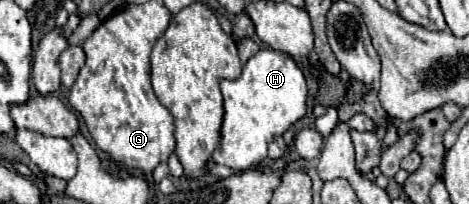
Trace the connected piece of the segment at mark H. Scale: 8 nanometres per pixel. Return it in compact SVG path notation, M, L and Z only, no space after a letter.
M260 49L248 59L242 75L234 81L222 81L220 89L224 95L224 119L220 145L210 161L234 171L258 165L268 153L268 143L306 115L306 79L294 59L282 51Z

